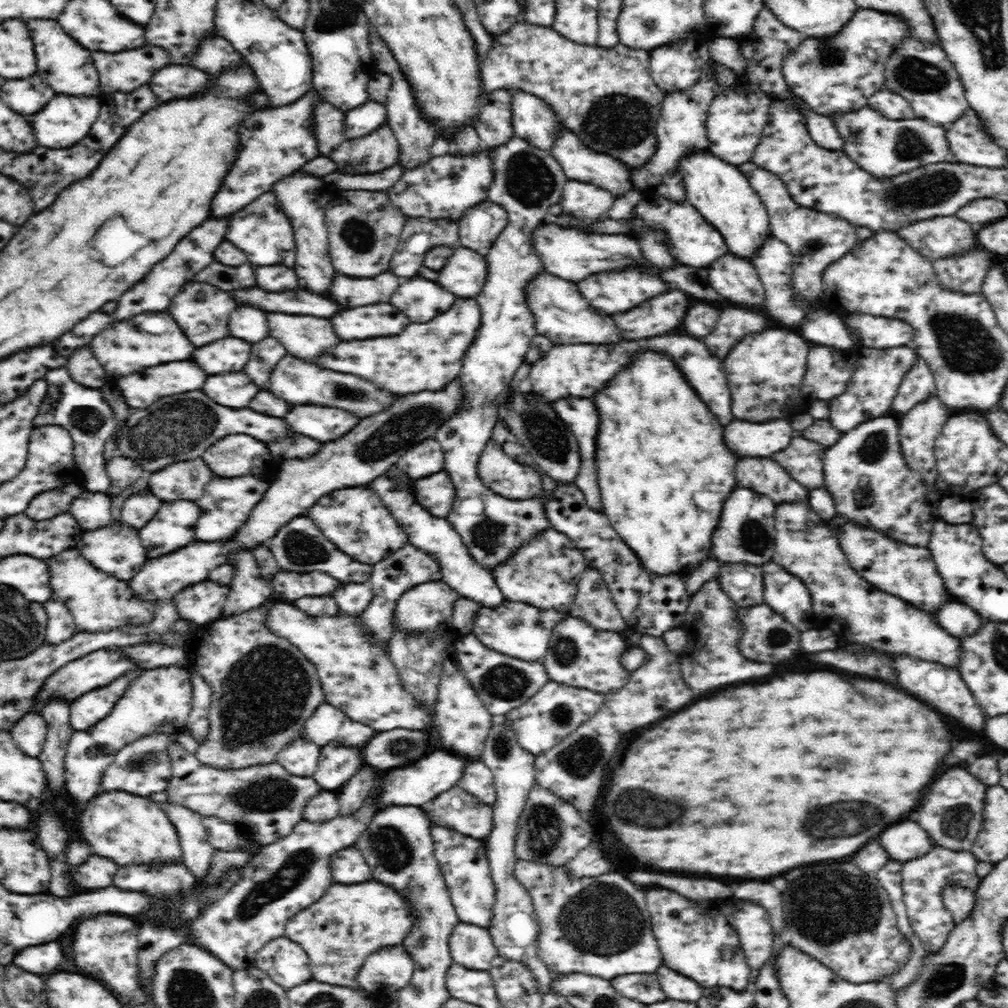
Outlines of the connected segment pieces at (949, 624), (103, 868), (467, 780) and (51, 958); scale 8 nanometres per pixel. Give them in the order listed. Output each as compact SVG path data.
M951 600L933 614L934 620L952 636L974 636L984 620L968 605Z
M92 854L92 858L86 860L86 864L80 864L71 870L72 882L78 888L88 888L88 890L108 888L108 886L112 886L112 878L116 876L119 868L120 866L116 862Z
M470 760L457 785L472 796L476 796L484 804L492 806L496 800L492 771L482 760Z
M58 942L30 946L16 954L12 963L28 973L45 977L59 970L58 966L63 966L64 950Z

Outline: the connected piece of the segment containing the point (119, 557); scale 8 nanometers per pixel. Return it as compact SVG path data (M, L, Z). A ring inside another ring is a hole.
M111 520L110 524L104 528L84 531L78 544L78 550L82 552L80 555L88 560L89 564L92 564L92 567L98 568L117 580L129 582L147 562L146 552L142 546L143 542L140 542L140 538L138 538L138 530L124 526L120 521Z

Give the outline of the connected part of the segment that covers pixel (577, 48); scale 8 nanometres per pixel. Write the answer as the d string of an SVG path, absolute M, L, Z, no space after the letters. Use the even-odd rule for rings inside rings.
M520 21L514 26L511 26L505 33L495 35L492 48L482 54L480 59L480 77L482 77L482 89L484 89L484 96L501 89L516 89L522 92L528 92L530 95L535 95L555 110L559 120L563 123L568 131L571 131L579 140L580 143L587 146L594 152L600 154L610 154L612 158L617 158L629 168L638 168L642 164L646 164L650 160L650 156L654 156L656 152L656 144L658 140L656 137L656 126L660 116L662 104L664 102L665 92L658 87L650 75L649 52L640 49L634 49L618 43L614 48L604 48L600 45L586 45L576 44L563 36L560 36L552 27L543 27L530 24L528 22Z

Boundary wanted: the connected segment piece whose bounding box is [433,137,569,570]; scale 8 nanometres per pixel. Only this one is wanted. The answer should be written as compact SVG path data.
M510 138L508 142L493 147L491 154L494 167L494 178L488 189L488 200L507 209L508 224L498 235L494 244L484 251L487 260L486 280L479 295L475 296L481 312L480 328L475 332L472 346L464 353L463 363L459 374L461 388L463 388L463 403L452 416L442 424L433 434L444 451L444 471L446 471L455 486L455 500L452 504L447 521L460 534L469 554L476 563L487 570L494 570L496 566L510 560L510 554L516 552L528 540L533 539L544 529L552 528L545 515L544 505L535 497L526 500L512 500L496 494L486 488L479 477L477 462L491 439L493 428L498 420L498 396L503 394L512 382L518 367L525 362L525 354L531 347L531 340L536 336L534 315L527 305L527 284L545 270L541 258L536 254L534 244L531 243L533 230L544 222L548 209L560 203L564 185L569 179L555 157L538 147L532 146L522 138Z

